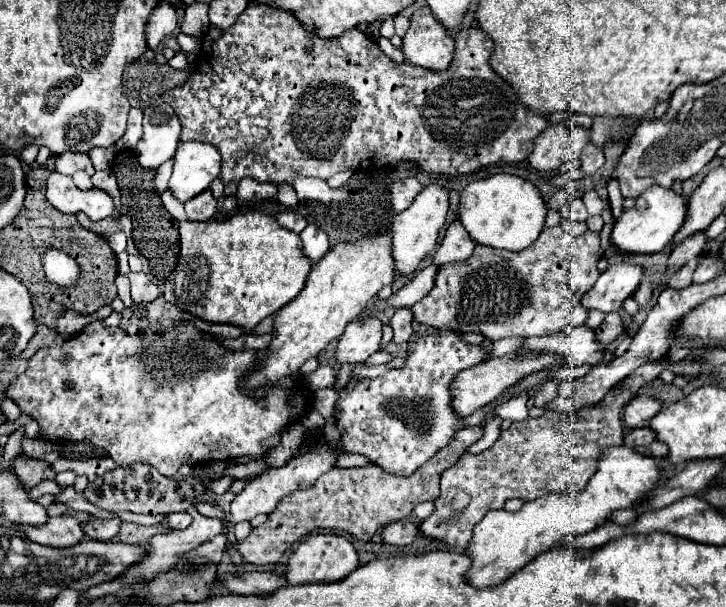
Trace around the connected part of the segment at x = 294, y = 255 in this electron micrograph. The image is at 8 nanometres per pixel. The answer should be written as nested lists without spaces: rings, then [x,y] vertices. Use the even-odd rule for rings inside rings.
[[[258,211],[236,213],[228,219],[214,221],[184,221],[178,225],[180,255],[172,275],[162,281],[164,299],[178,309],[204,319],[208,323],[228,323],[252,331],[264,317],[274,315],[280,307],[290,303],[304,287],[310,273],[310,263],[302,255],[300,237],[288,229],[282,229],[274,217]]]

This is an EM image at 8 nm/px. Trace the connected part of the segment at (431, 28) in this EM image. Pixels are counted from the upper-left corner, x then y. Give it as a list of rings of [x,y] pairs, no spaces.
[[[430,7],[414,11],[402,51],[406,61],[432,71],[444,71],[454,57],[454,37],[436,23]]]

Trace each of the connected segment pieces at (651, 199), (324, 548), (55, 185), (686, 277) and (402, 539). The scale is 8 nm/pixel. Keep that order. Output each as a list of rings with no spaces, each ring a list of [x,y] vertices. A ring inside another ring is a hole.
[[[648,187],[638,199],[636,205],[622,213],[622,217],[614,223],[610,241],[614,249],[622,255],[644,255],[644,253],[658,253],[664,251],[670,243],[674,233],[682,227],[686,217],[686,199],[676,197],[672,201],[672,191],[664,187]]]
[[[310,535],[306,541],[298,545],[298,549],[290,555],[286,565],[286,581],[290,585],[306,585],[306,583],[332,583],[348,577],[358,567],[358,553],[354,545],[340,535]]]
[[[52,173],[48,177],[48,201],[62,213],[78,213],[84,211],[90,221],[102,221],[112,215],[114,203],[112,197],[100,189],[80,191],[72,177],[64,177],[60,173]]]
[[[698,259],[688,261],[682,269],[678,269],[678,271],[670,277],[668,287],[674,287],[674,289],[684,289],[684,287],[688,287],[688,285],[692,283],[692,273],[694,273],[696,265],[698,265]]]
[[[406,519],[390,523],[390,527],[384,527],[380,533],[380,541],[384,545],[410,545],[418,537],[418,527]]]

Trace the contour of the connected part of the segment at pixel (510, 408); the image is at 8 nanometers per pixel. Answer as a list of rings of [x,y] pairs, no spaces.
[[[520,395],[518,399],[508,401],[506,405],[496,407],[496,415],[502,419],[510,419],[510,421],[524,421],[528,417],[528,409],[526,409],[526,395]]]

